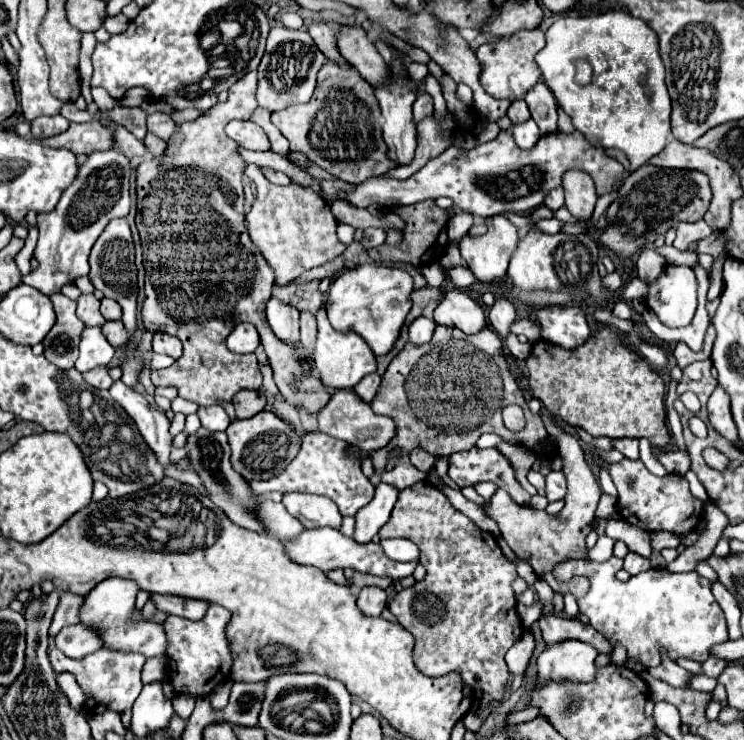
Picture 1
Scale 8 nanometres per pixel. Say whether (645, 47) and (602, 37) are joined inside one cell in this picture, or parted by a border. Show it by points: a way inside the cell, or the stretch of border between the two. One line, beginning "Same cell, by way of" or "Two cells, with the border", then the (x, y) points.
Same cell, by way of (626, 40), (614, 40)

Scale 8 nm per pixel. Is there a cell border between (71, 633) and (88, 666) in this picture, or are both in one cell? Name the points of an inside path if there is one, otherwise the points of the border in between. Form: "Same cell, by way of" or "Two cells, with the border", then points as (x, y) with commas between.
Two cells, with the border (56, 648), (65, 653), (67, 657), (71, 657), (71, 659), (82, 659), (103, 648)

